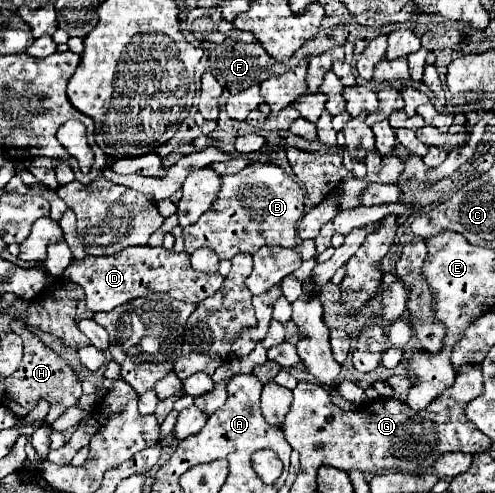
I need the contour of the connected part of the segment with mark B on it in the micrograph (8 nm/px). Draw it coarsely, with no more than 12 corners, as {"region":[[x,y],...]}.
{"region":[[275,164],[223,174],[183,228],[219,260],[295,248],[301,186]]}

